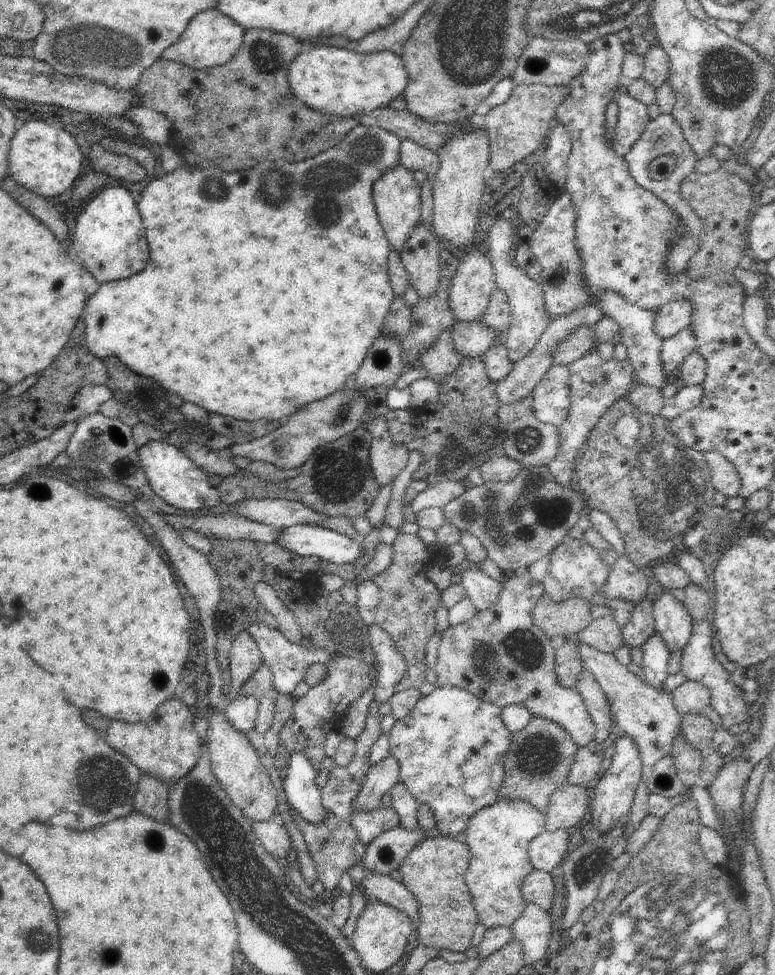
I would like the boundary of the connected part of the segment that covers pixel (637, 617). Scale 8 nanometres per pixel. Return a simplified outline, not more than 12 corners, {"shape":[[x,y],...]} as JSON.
{"shape":[[653,596],[638,602],[622,628],[630,649],[655,632]]}

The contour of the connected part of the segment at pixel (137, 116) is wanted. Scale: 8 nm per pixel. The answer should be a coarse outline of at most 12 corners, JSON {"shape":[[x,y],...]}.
{"shape":[[145,107],[121,116],[138,128],[140,142],[164,148],[171,136],[167,116]]}

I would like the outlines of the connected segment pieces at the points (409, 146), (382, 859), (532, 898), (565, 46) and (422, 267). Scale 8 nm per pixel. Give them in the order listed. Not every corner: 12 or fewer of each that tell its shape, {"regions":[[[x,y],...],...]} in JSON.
{"regions":[[[412,139],[401,141],[399,162],[432,182],[440,159]],[[399,825],[363,848],[372,876],[395,875],[424,840],[424,830]],[[533,869],[522,882],[526,903],[549,911],[557,873]],[[535,38],[515,85],[570,85],[589,63],[580,39]],[[420,222],[401,252],[422,300],[438,287],[442,245]]]}

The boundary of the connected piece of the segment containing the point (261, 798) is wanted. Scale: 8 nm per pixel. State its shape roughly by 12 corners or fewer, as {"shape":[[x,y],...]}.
{"shape":[[224,706],[208,720],[211,769],[247,817],[270,821],[277,790]]}

